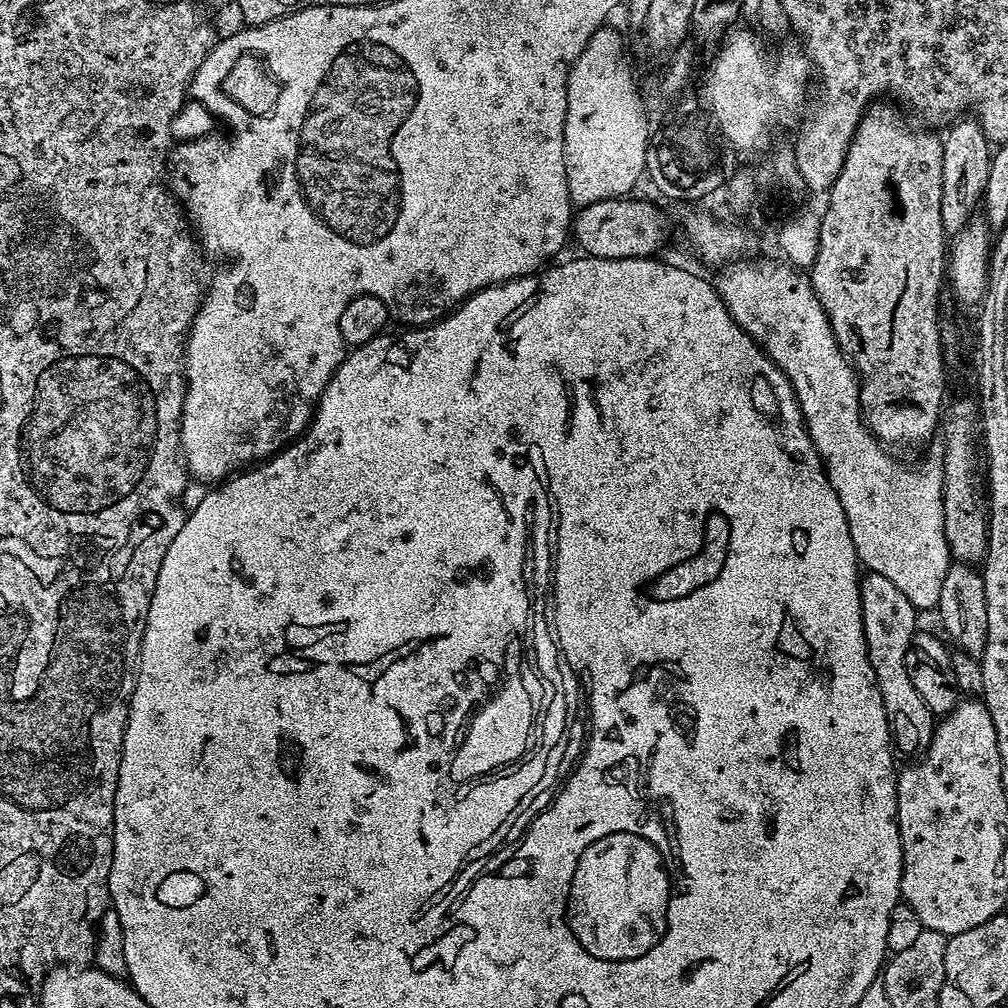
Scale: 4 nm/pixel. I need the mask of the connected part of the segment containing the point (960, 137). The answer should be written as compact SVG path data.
M957 119L948 130L942 136L942 226L945 233L953 238L968 227L970 218L977 215L981 207L986 190L986 174L990 174L992 152L982 126L971 119Z

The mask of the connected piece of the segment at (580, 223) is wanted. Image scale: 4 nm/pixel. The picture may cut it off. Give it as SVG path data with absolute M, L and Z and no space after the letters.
M617 198L615 200L599 200L581 207L573 215L570 229L571 239L576 240L579 251L585 256L594 258L652 258L667 238L668 224L664 216L656 208L651 208L644 200L633 198Z

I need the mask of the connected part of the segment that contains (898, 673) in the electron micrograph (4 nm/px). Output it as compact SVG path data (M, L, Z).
M873 572L861 575L860 601L866 650L870 666L874 666L878 690L882 694L888 732L897 753L905 752L906 755L915 757L927 748L934 727L934 713L930 706L926 706L926 702L922 702L922 694L918 694L914 682L910 682L910 674L906 674L906 650L910 650L912 635L918 631L918 609L910 602L910 598L906 598L906 594L902 594L902 590L898 590L898 586L894 586L894 582Z

